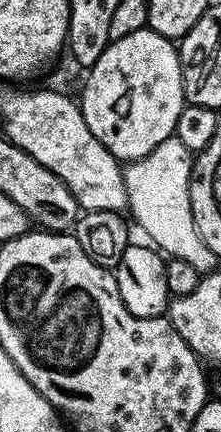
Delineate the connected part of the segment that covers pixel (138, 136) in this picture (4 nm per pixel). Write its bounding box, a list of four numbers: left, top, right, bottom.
[78,28,185,163]

